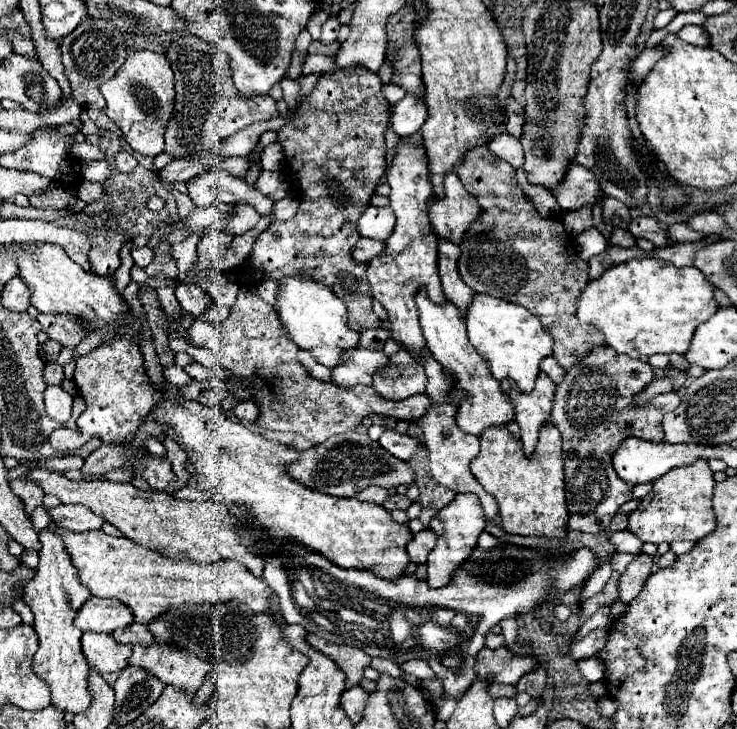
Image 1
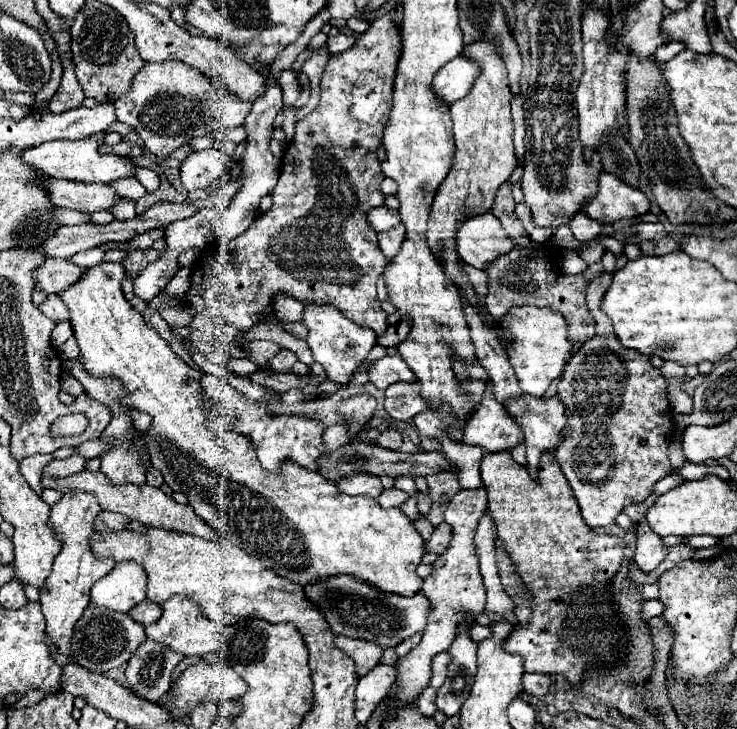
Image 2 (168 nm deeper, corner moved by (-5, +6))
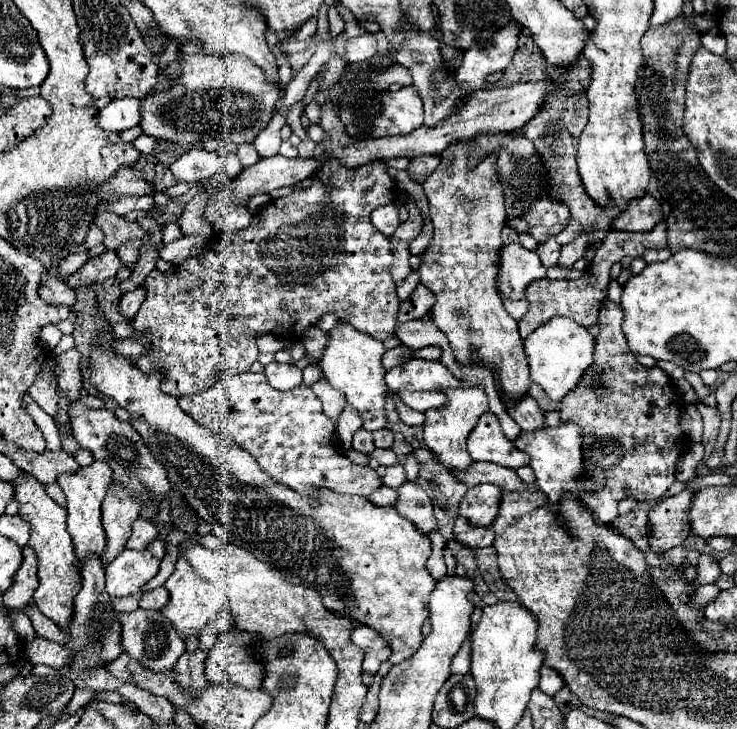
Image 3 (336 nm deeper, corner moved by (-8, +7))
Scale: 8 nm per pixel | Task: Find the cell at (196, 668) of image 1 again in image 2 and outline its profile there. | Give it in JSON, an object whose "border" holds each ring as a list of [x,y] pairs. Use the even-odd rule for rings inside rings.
{"border":[[[170,596],[164,604],[162,604],[162,616],[154,622],[154,624],[148,624],[146,626],[146,636],[150,636],[152,640],[158,640],[170,648],[174,648],[174,652],[182,654],[182,656],[204,656],[204,654],[210,654],[214,650],[218,650],[220,642],[222,642],[222,636],[216,628],[216,622],[206,618],[206,614],[202,612],[202,608],[198,608],[198,604],[194,604],[192,598],[188,596]]]}

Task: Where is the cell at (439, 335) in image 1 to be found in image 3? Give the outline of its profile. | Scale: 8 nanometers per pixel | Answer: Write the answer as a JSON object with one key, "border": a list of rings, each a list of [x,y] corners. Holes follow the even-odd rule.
{"border":[[[491,411],[481,415],[477,427],[469,433],[467,451],[475,461],[491,461],[509,469],[529,465],[529,455],[503,435],[499,419]]]}

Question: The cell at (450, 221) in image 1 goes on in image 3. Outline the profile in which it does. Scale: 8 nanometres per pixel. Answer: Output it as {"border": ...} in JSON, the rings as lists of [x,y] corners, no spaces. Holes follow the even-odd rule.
{"border":[[[507,243],[501,247],[501,271],[497,273],[497,287],[509,299],[523,299],[525,287],[533,279],[545,277],[547,269],[543,267],[537,251],[529,251],[519,243]]]}

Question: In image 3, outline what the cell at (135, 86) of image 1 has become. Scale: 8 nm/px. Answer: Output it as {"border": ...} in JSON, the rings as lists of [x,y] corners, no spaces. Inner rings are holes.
{"border":[[[179,51],[177,63],[169,67],[169,75],[173,71],[181,71],[177,75],[179,83],[173,83],[169,91],[157,91],[157,95],[149,93],[141,99],[141,129],[145,135],[153,135],[161,139],[163,143],[173,145],[195,145],[197,141],[205,141],[209,137],[213,139],[227,139],[233,143],[251,143],[259,131],[271,121],[273,107],[281,95],[281,85],[269,85],[265,81],[263,71],[253,65],[247,57],[241,55],[227,55],[227,57],[211,57],[211,55],[187,55]]]}

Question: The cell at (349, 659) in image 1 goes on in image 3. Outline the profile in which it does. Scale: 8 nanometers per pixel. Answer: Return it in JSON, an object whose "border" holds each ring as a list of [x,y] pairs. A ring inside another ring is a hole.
{"border":[[[367,625],[355,627],[351,633],[351,641],[365,651],[365,657],[363,657],[363,671],[365,673],[375,675],[379,665],[383,661],[387,661],[391,655],[389,643],[373,627],[367,627]]]}

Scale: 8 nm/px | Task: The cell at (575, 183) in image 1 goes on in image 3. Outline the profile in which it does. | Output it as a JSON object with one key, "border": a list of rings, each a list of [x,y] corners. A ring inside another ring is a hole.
{"border":[[[645,193],[641,199],[633,199],[629,207],[613,219],[613,229],[619,231],[651,231],[657,221],[663,219],[663,211],[657,199]]]}

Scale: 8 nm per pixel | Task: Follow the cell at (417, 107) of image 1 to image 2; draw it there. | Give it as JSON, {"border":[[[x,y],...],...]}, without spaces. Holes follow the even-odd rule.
{"border":[[[458,56],[450,60],[436,76],[434,76],[434,92],[446,104],[454,104],[462,96],[470,92],[476,78],[480,76],[480,64],[472,58]]]}

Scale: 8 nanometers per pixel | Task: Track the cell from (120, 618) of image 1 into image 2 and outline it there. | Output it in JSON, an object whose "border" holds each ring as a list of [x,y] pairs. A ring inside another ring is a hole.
{"border":[[[122,560],[92,586],[92,600],[114,612],[128,612],[146,598],[146,584],[144,568],[134,560]]]}

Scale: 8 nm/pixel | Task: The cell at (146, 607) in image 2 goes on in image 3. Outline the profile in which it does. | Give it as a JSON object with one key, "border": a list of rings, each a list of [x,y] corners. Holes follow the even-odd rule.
{"border":[[[157,587],[153,591],[143,593],[143,597],[139,599],[139,607],[141,609],[163,609],[167,601],[169,601],[169,593],[165,591],[165,587]]]}

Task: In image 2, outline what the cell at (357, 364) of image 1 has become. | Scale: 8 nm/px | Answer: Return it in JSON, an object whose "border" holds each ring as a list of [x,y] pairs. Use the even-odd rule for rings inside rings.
{"border":[[[398,354],[376,360],[368,374],[370,374],[370,382],[382,390],[394,382],[414,382],[414,372],[410,372],[408,364]]]}

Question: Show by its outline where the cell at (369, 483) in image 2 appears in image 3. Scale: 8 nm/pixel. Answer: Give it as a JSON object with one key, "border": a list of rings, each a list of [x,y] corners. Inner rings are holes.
{"border":[[[241,373],[241,375],[231,375],[225,379],[219,379],[213,387],[209,387],[203,393],[195,393],[189,397],[181,397],[181,409],[191,415],[201,427],[213,431],[215,435],[221,435],[225,441],[235,441],[243,449],[247,449],[263,473],[267,473],[271,479],[289,485],[291,489],[299,493],[309,493],[311,489],[319,487],[329,487],[337,493],[345,495],[371,495],[375,489],[383,485],[381,477],[377,471],[369,465],[357,465],[349,461],[343,453],[337,451],[335,447],[335,423],[329,419],[323,409],[319,399],[313,395],[311,389],[307,387],[295,387],[289,391],[277,391],[273,389],[263,373]]]}

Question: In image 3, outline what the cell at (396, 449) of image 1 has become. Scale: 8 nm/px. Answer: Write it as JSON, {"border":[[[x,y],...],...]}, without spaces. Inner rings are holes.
{"border":[[[379,429],[379,431],[373,431],[373,443],[375,447],[381,447],[381,449],[389,449],[393,445],[393,433],[389,429]]]}

